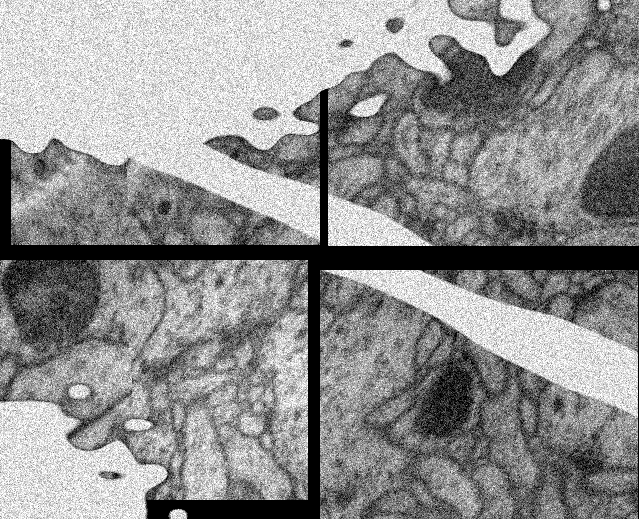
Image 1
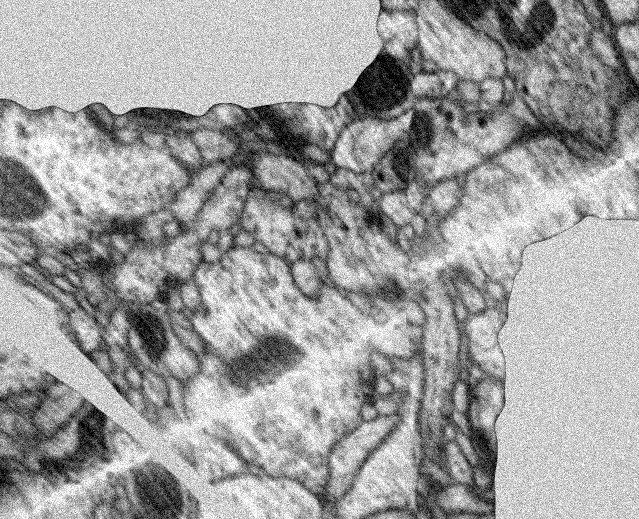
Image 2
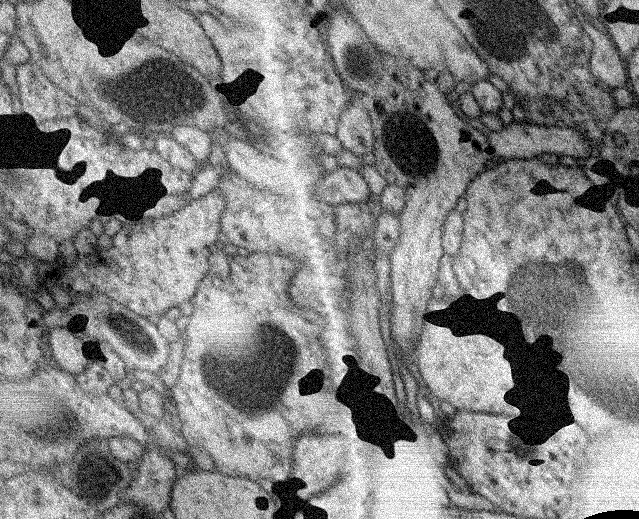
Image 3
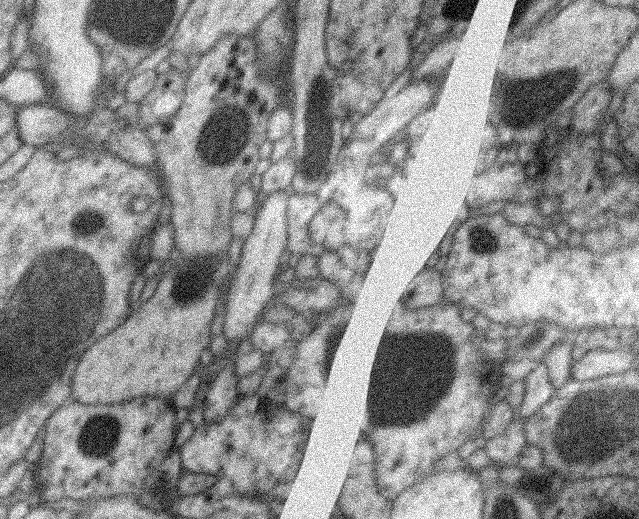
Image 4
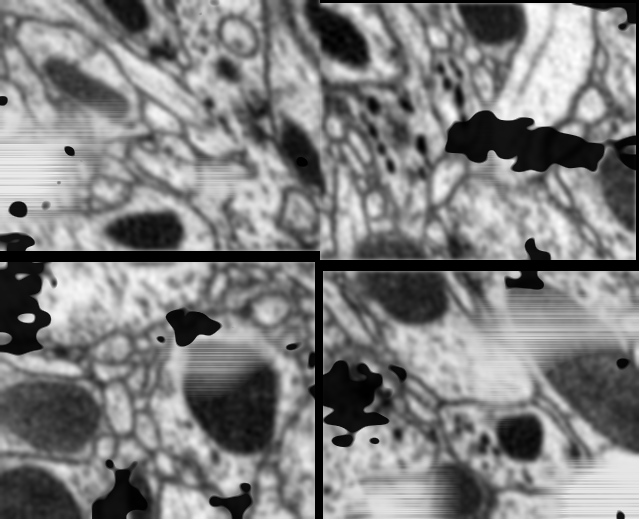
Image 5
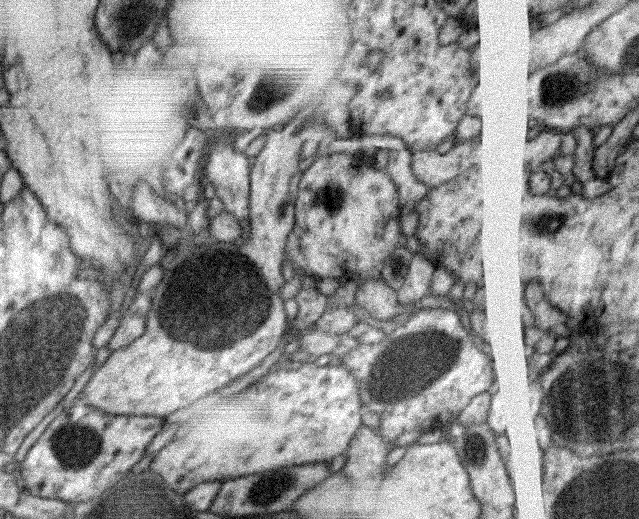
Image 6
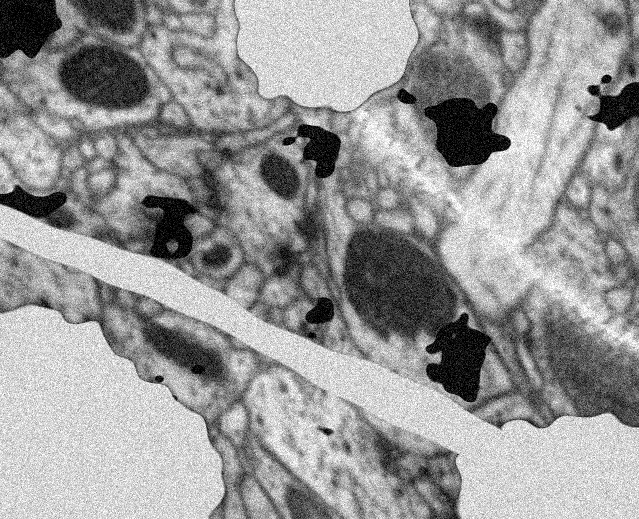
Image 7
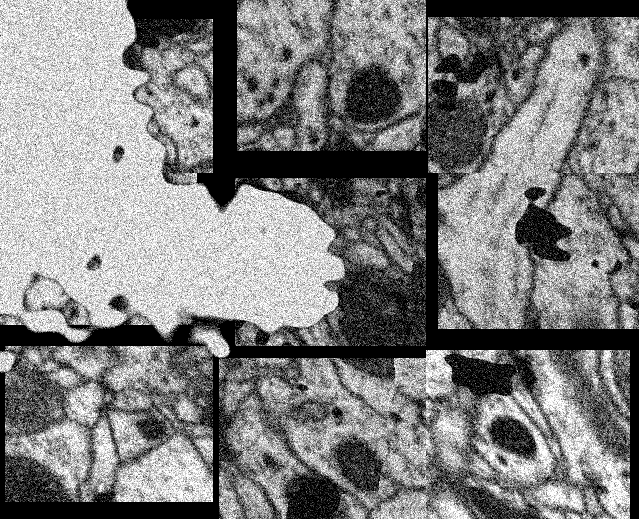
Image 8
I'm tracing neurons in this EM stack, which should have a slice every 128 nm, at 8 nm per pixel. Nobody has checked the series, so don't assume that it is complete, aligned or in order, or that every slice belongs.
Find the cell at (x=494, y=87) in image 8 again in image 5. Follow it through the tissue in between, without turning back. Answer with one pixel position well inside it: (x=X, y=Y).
(x=462, y=112)

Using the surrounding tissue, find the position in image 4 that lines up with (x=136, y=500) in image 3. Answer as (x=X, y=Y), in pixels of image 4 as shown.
(x=509, y=508)

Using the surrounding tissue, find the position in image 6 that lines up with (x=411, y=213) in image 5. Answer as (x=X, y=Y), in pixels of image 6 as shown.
(x=175, y=232)

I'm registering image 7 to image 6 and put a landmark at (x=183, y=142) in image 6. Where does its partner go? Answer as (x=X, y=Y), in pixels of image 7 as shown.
(x=401, y=119)

